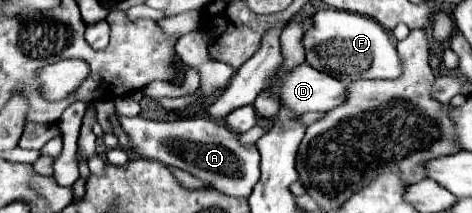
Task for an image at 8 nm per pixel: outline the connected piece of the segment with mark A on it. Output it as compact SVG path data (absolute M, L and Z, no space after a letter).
M118 118L124 134L132 144L132 152L140 158L158 160L164 166L174 166L186 170L212 188L228 196L250 196L250 190L260 178L260 154L256 146L244 148L238 144L238 136L226 126L216 124L210 118L184 118L176 122L154 122L144 118Z

